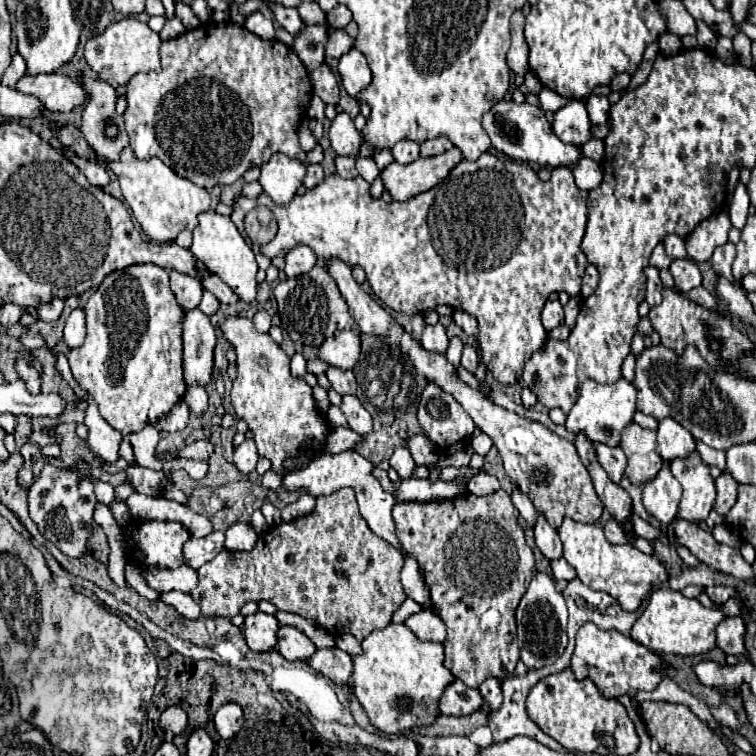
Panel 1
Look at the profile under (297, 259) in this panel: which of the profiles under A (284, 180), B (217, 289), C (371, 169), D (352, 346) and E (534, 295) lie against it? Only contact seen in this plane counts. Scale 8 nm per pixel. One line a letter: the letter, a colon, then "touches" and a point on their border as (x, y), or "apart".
A: apart
B: apart
C: apart
D: apart
E: touches (305, 245)

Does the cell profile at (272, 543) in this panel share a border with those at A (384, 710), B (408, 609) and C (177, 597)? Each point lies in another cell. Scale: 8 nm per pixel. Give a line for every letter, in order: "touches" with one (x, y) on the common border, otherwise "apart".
A: touches (375, 629)
B: touches (397, 608)
C: touches (196, 602)

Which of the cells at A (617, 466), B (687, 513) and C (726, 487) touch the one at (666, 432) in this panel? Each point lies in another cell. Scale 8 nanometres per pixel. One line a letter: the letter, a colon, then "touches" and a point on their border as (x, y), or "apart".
A: apart
B: touches (681, 457)
C: apart

